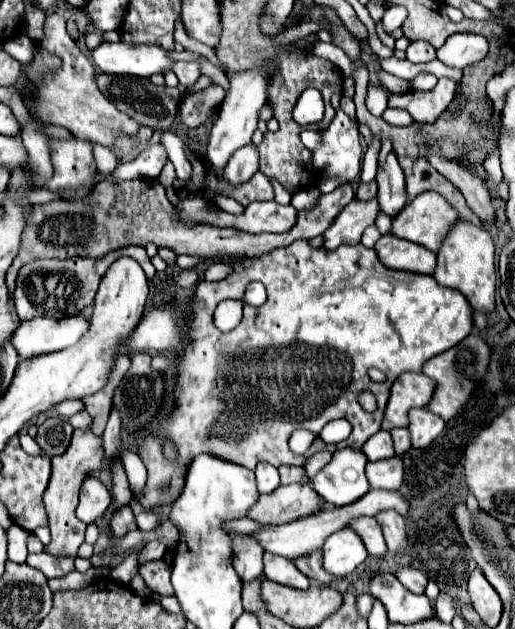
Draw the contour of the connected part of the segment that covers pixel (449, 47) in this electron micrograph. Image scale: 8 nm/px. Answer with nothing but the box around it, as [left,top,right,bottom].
[436,32,488,68]

